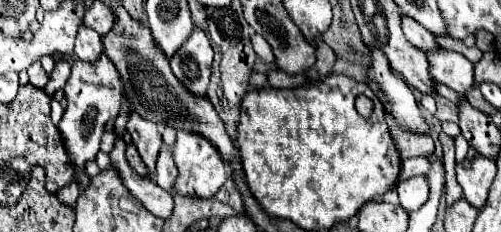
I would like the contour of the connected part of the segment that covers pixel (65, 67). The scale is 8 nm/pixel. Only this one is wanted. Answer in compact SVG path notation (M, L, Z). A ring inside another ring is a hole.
M56 60L54 70L52 70L50 80L48 80L48 84L44 86L44 90L46 90L48 94L54 94L56 90L60 90L60 88L66 86L68 78L70 78L70 64L68 64L66 60Z

